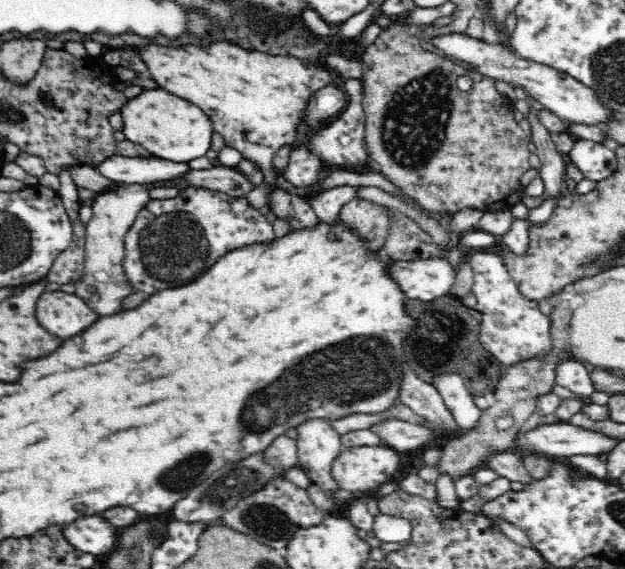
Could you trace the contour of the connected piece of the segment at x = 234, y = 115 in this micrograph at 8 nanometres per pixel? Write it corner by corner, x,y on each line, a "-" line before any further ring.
215,41
207,47
203,45
181,45
181,47
163,47
163,45
141,45
137,47
137,55
147,65
151,79
165,91
183,97
191,101
193,105
201,107
209,119
213,121
213,131
222,135
227,147
239,150
242,159
250,161
259,168
263,176
264,185
268,187
268,198
266,206
269,209
270,217
282,219
289,224
290,231
305,231
315,229
319,225
319,216
313,210
313,206
301,197
277,184
279,178
273,164
273,156
281,146
291,144
295,127
303,115
303,109
309,101
309,97
317,91
331,84
331,70
319,70
306,63
301,58
289,55
285,57
273,57
265,53
249,53
233,43
227,41

